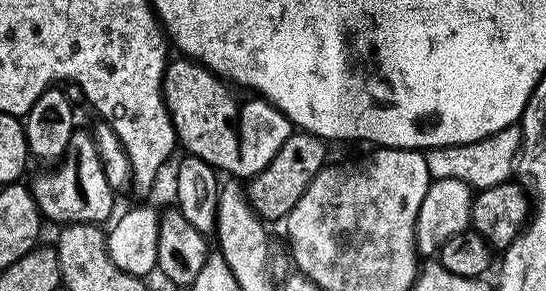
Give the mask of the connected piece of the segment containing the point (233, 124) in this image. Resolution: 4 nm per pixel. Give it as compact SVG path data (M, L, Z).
M185 57L171 58L166 65L166 72L162 78L162 96L170 114L174 131L178 134L178 142L191 156L202 158L208 166L219 172L227 171L227 176L237 177L242 181L249 181L261 173L280 153L280 145L288 141L292 133L292 124L287 115L280 113L280 109L272 106L267 99L261 97L246 97L238 99L239 92L227 80L213 75L201 63Z

